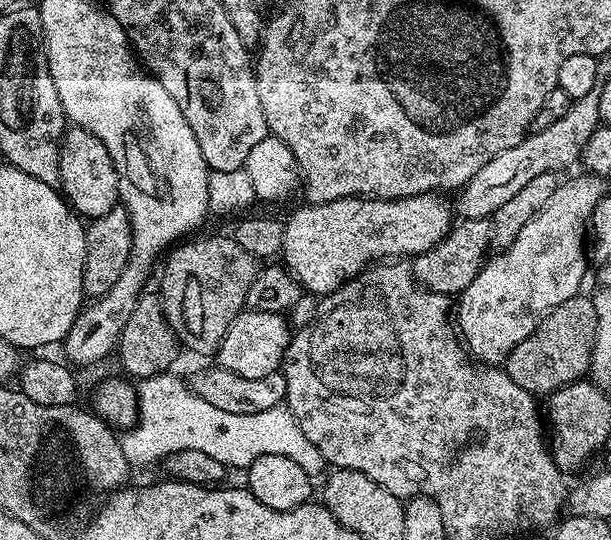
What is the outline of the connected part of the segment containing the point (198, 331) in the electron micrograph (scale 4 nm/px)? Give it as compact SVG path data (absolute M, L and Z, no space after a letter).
M234 236L198 237L184 240L170 250L157 292L163 298L165 319L180 346L195 353L214 354L225 339L225 331L229 331L233 319L237 319L247 304L257 259L238 245Z

